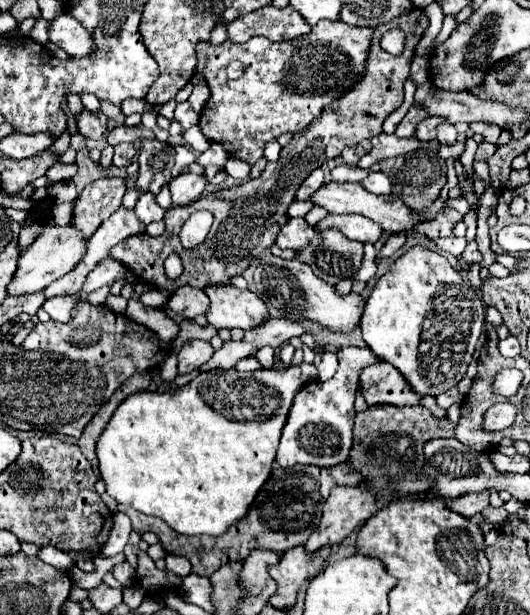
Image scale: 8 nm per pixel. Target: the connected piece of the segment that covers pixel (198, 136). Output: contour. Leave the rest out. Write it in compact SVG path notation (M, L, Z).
M190 128L184 132L186 142L196 150L196 152L206 152L210 148L210 142L204 138L204 134L200 132L200 128Z

